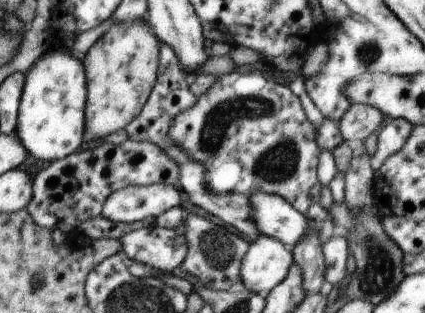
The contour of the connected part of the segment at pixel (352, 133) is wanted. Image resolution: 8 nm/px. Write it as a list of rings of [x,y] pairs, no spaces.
[[[350,105],[348,111],[337,122],[340,135],[345,142],[352,145],[363,143],[381,127],[383,116],[384,114],[373,106]]]

